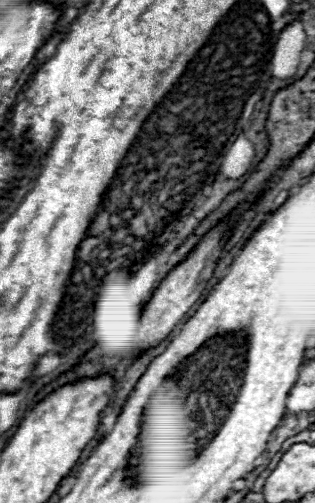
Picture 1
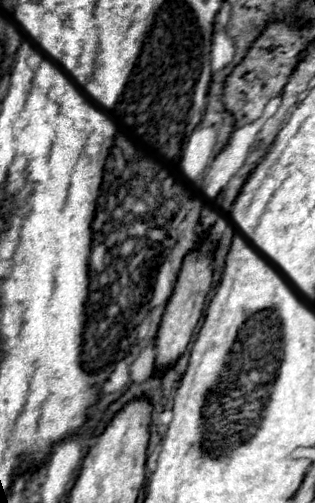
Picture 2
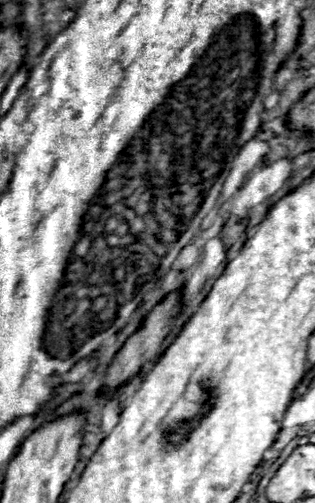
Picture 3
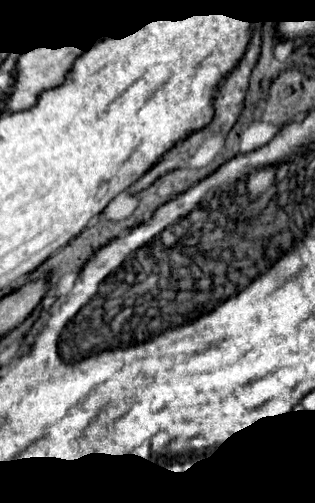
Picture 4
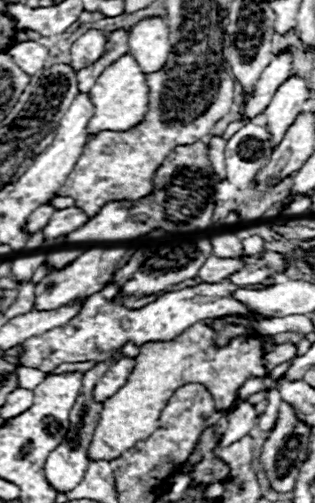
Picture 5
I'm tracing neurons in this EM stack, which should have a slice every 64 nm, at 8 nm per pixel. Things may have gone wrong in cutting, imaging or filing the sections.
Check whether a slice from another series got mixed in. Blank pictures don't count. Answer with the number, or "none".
5

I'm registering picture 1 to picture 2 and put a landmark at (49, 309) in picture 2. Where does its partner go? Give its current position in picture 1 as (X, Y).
(28, 278)

